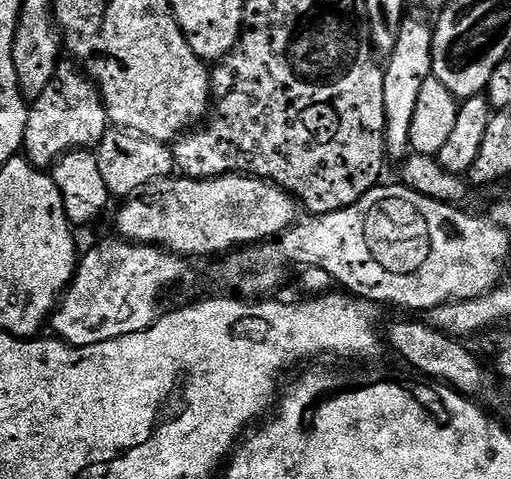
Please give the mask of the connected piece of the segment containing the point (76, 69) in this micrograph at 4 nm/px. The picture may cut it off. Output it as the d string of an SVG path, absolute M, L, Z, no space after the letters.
M62 62L56 68L50 86L31 101L24 135L23 155L34 167L48 170L68 152L95 149L110 131L108 111L100 89L79 63Z

